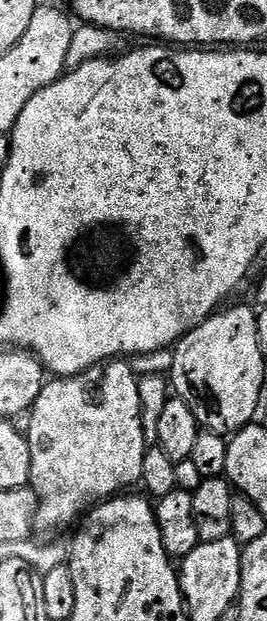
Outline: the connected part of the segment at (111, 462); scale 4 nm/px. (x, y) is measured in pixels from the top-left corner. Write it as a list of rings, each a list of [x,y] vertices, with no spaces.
[[[125,359],[105,361],[102,365],[76,373],[74,377],[46,380],[43,391],[39,391],[39,399],[35,399],[27,417],[31,451],[29,485],[37,493],[38,501],[33,528],[38,534],[53,535],[56,529],[65,529],[69,524],[72,526],[93,506],[128,490],[125,489],[128,485],[136,486],[140,482],[147,446],[144,443],[141,418],[139,377],[137,373],[133,374],[129,365],[132,364]]]

